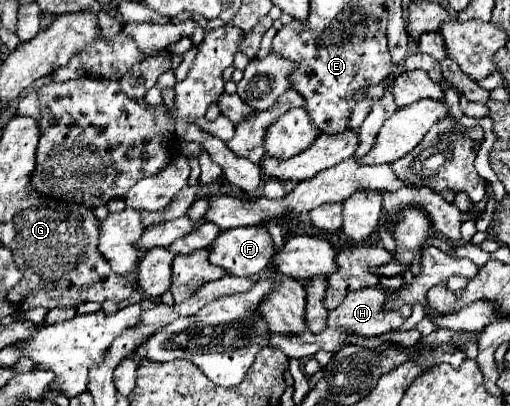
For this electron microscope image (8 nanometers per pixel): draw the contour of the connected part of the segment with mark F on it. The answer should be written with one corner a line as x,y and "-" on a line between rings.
265,226
231,228
219,234
211,246
211,264
225,268
233,276
259,274
275,254
273,238

